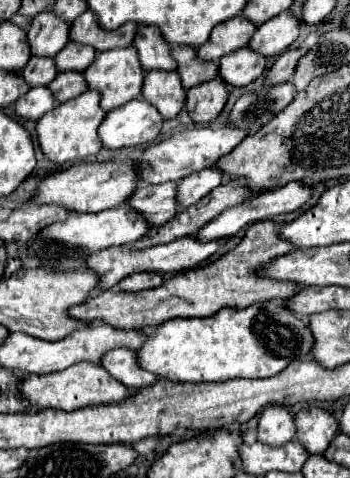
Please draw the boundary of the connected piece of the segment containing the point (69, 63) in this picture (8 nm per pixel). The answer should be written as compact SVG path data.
M69 41L65 49L55 55L59 71L85 71L93 63L93 59L95 59L95 49L75 41Z

